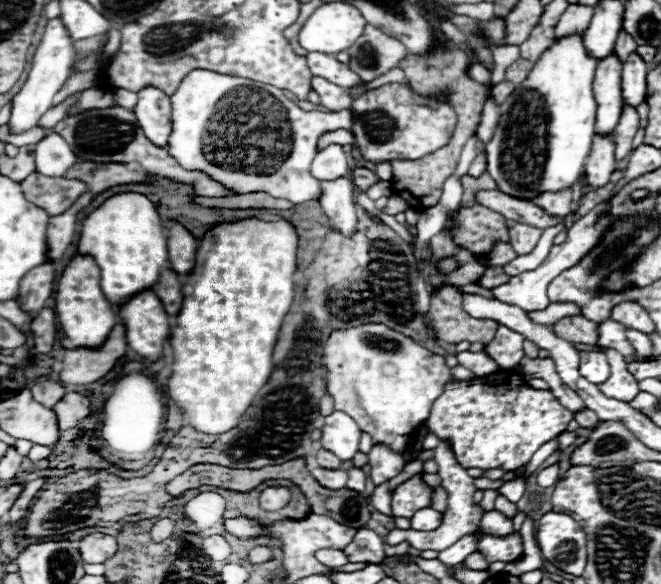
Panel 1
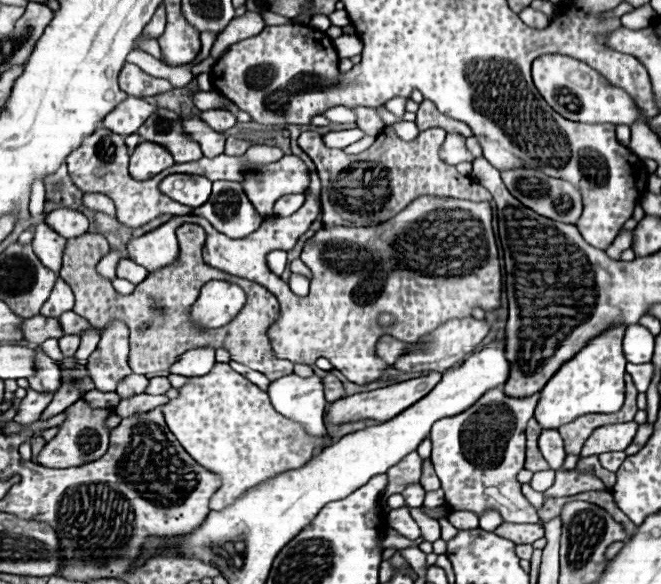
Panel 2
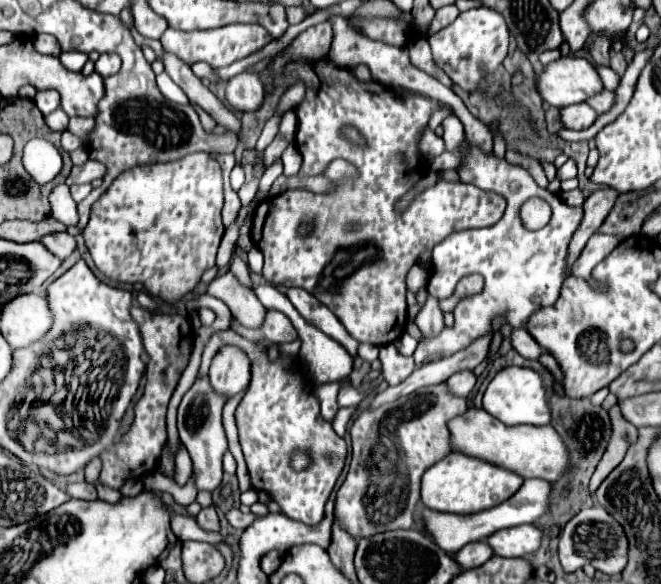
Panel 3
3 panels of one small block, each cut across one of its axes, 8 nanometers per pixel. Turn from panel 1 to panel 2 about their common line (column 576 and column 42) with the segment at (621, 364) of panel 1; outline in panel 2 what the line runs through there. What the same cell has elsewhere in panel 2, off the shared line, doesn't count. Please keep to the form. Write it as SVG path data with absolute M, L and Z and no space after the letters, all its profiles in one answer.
M50 338L50 340L46 340L46 342L44 342L40 348L42 348L42 350L55 361L60 362L64 358L56 338Z

